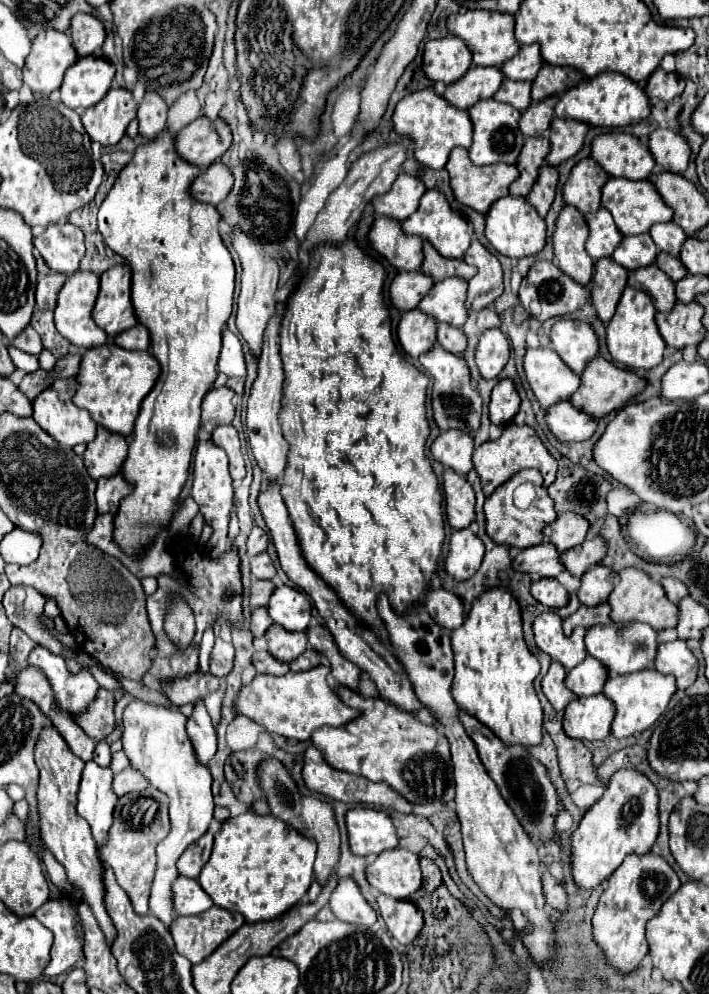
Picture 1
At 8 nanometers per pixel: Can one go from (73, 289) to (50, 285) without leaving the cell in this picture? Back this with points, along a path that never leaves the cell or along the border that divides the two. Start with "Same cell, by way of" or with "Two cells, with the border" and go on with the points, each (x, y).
Two cells, with the border (53, 311), (56, 309), (58, 292), (60, 292), (62, 286), (64, 286), (64, 284), (68, 281), (69, 277)

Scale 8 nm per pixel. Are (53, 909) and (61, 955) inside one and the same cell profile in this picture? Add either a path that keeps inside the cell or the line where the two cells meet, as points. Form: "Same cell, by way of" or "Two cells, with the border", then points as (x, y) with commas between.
Same cell, by way of (58, 932)

